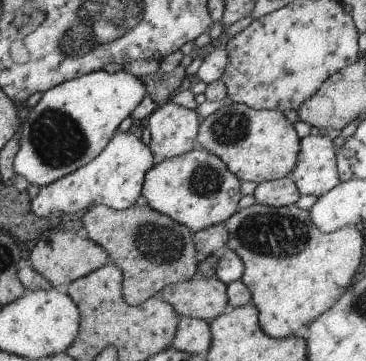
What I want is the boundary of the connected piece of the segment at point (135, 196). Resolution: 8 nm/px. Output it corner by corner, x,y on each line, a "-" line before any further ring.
116,132
104,149
84,167
41,186
38,195
31,199
30,209
38,217
48,217
48,213
76,213
98,204
125,210
139,201
144,174
155,164
153,156
150,148
136,135

